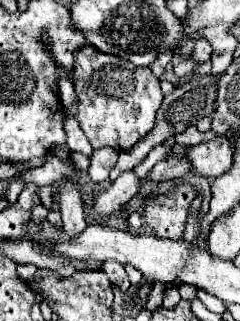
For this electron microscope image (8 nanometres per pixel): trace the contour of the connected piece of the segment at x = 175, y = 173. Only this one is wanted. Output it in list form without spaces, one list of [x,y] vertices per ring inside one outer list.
[[[175,144],[173,146],[173,154],[169,156],[169,160],[157,162],[153,166],[153,170],[147,174],[147,178],[151,182],[165,182],[165,180],[175,180],[175,178],[183,178],[189,172],[189,162],[183,162],[181,154],[185,154],[187,146]]]

